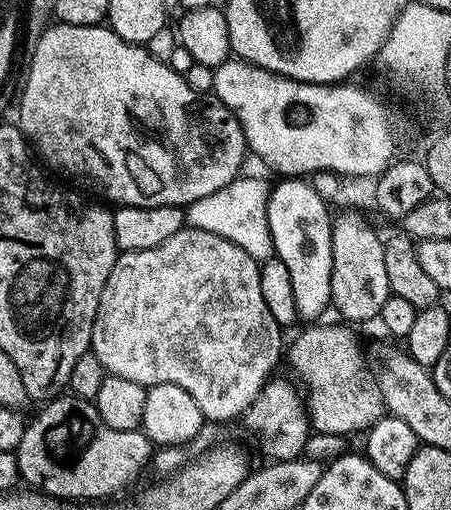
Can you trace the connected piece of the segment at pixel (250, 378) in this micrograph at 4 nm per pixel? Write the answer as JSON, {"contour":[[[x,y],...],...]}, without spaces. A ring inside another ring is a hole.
{"contour":[[[183,228],[175,232],[163,244],[155,244],[155,248],[143,248],[142,250],[127,250],[118,253],[115,264],[111,268],[111,276],[107,276],[107,284],[103,288],[103,296],[99,300],[99,312],[95,316],[93,325],[93,344],[91,352],[99,356],[99,360],[105,366],[109,374],[130,378],[146,388],[158,386],[166,382],[175,384],[183,388],[199,404],[201,413],[205,415],[210,423],[225,422],[228,418],[240,419],[245,410],[259,396],[259,392],[269,381],[273,370],[277,366],[277,361],[283,358],[283,342],[281,346],[281,334],[283,328],[271,316],[267,309],[267,303],[263,300],[263,288],[261,287],[261,268],[258,259],[247,256],[239,244],[231,244],[223,236],[216,235],[215,232],[205,230]]]}

